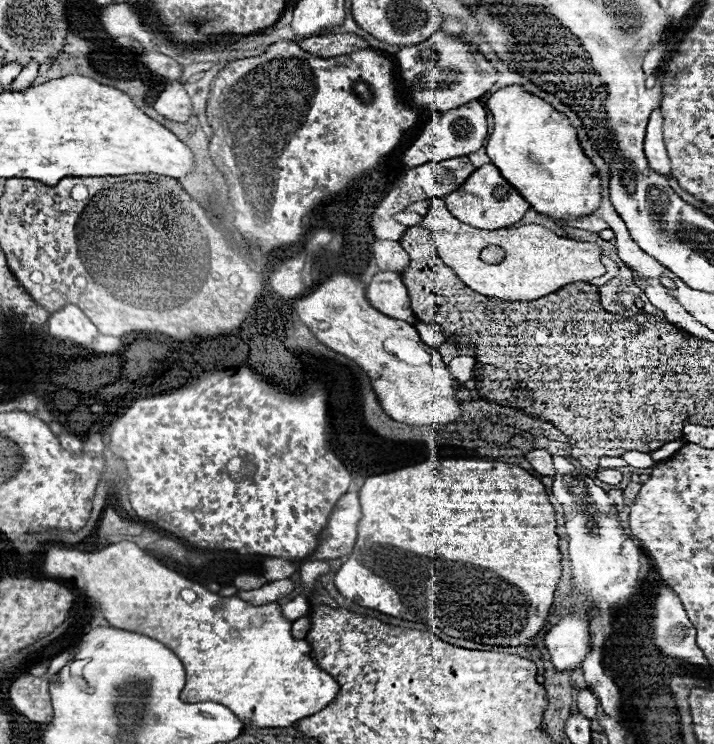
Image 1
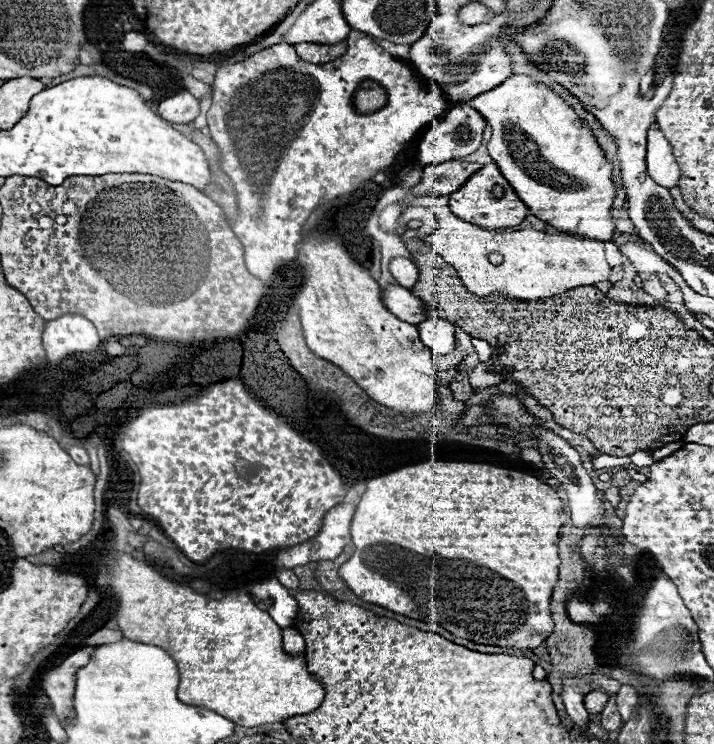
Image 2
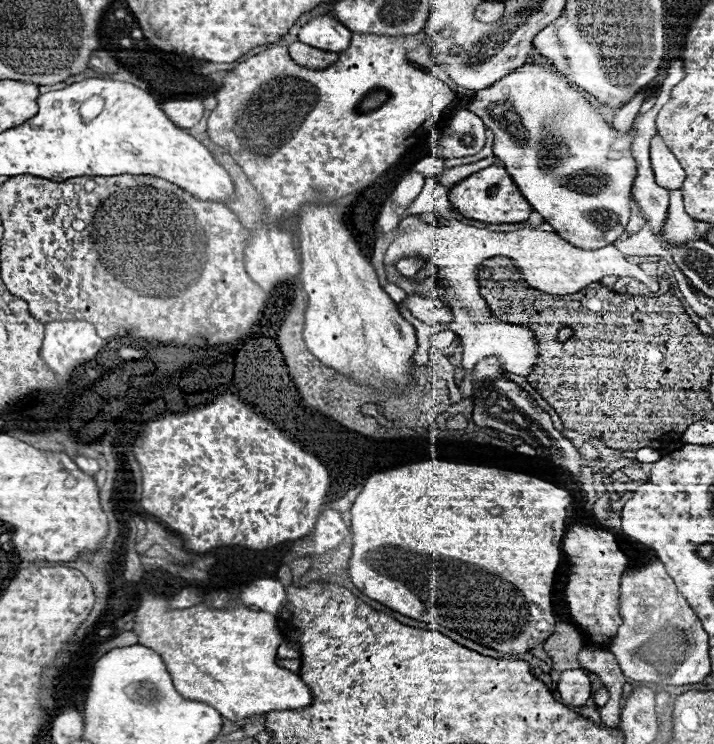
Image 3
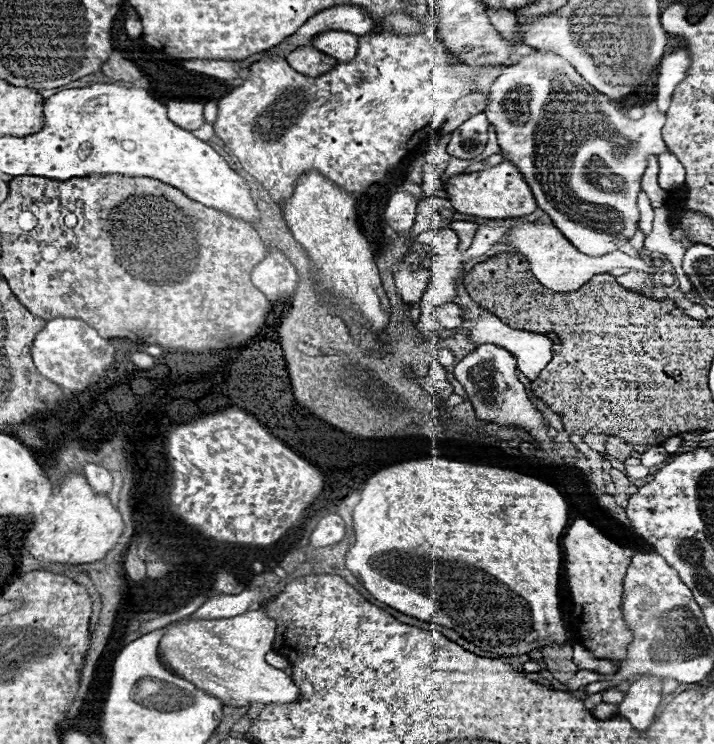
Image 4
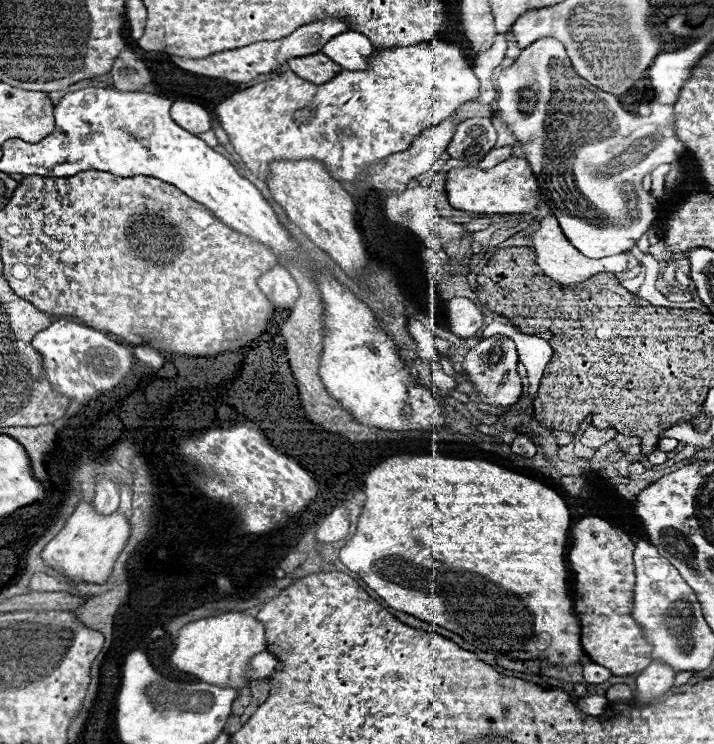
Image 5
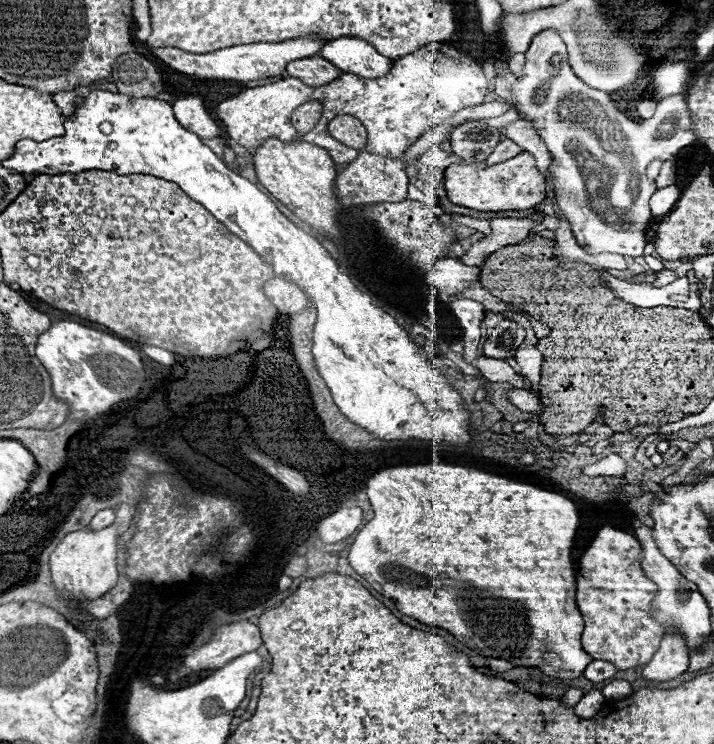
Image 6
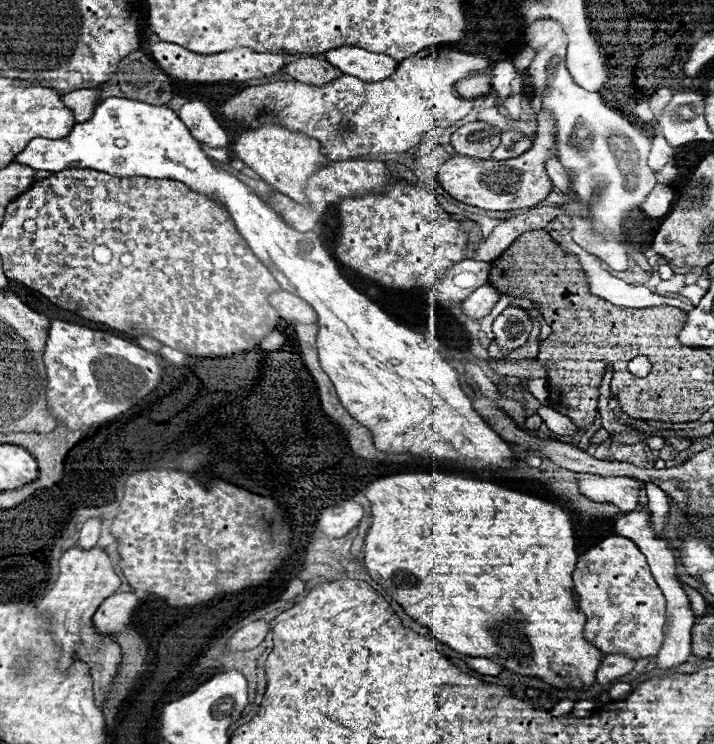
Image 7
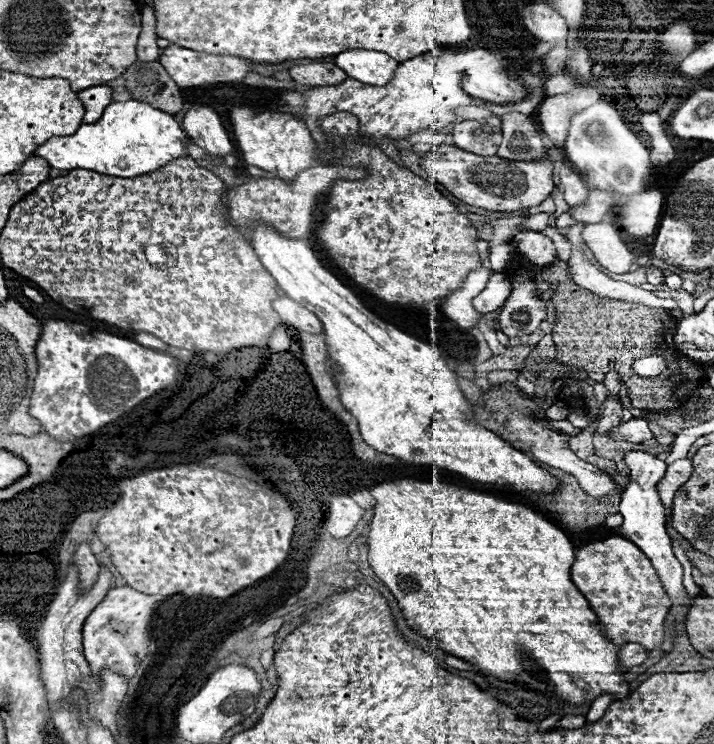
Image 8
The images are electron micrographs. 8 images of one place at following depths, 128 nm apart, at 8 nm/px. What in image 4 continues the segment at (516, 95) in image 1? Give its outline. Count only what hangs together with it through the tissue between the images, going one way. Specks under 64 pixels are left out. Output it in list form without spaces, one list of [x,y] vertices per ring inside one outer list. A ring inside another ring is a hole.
[[[536,50],[534,54],[520,58],[518,64],[506,66],[502,70],[502,74],[490,86],[488,106],[484,108],[484,114],[488,124],[494,126],[498,134],[502,156],[510,160],[514,166],[518,166],[520,174],[528,182],[538,202],[538,208],[542,208],[552,218],[554,226],[562,232],[566,240],[572,242],[572,246],[576,246],[580,252],[588,256],[602,256],[618,250],[622,244],[630,240],[630,236],[638,228],[640,218],[636,198],[640,194],[642,174],[648,166],[646,156],[662,154],[668,150],[660,132],[664,126],[664,116],[656,110],[656,106],[650,106],[644,118],[628,120],[622,112],[614,108],[610,98],[596,92],[564,58],[552,52]],[[512,88],[522,88],[518,92],[522,92],[528,98],[528,110],[516,108],[516,94],[512,94]]]

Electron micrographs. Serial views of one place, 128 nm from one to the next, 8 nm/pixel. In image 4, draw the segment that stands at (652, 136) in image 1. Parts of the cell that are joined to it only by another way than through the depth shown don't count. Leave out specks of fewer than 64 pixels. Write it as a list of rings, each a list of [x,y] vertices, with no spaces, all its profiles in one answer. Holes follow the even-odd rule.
[[[664,152],[658,156],[658,182],[664,190],[674,190],[684,184],[684,166],[676,160],[674,154]]]

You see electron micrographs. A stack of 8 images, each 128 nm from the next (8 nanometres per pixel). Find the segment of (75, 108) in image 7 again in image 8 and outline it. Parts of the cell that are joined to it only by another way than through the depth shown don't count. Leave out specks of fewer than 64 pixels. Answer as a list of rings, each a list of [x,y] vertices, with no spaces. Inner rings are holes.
[[[92,86],[78,92],[78,100],[84,104],[84,122],[96,122],[104,112],[104,106],[112,102],[110,86]]]

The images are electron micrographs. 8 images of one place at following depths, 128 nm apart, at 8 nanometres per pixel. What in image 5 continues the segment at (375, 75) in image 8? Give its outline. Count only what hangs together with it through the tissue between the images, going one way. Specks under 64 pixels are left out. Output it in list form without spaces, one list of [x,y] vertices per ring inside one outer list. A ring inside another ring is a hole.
[[[348,30],[330,38],[324,44],[322,52],[346,70],[366,70],[374,46],[364,34]]]

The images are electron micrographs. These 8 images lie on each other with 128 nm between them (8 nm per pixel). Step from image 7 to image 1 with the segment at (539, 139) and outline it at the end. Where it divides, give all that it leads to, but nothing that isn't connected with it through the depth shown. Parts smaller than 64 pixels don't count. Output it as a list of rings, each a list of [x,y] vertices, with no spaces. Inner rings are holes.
[[[484,164],[478,170],[474,170],[470,178],[458,190],[450,192],[444,200],[446,200],[448,210],[460,222],[470,224],[474,228],[482,228],[482,230],[508,228],[514,222],[518,222],[530,208],[530,204],[520,196],[520,192],[500,176],[494,164]]]

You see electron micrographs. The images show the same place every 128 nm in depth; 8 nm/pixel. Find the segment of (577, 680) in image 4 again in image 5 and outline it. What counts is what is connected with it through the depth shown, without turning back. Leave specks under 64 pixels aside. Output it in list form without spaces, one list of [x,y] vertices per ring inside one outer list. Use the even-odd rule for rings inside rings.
[[[594,662],[586,664],[582,674],[584,674],[584,678],[586,678],[588,684],[602,684],[602,682],[606,682],[606,680],[612,676],[604,666],[598,666],[598,664],[594,664]]]

